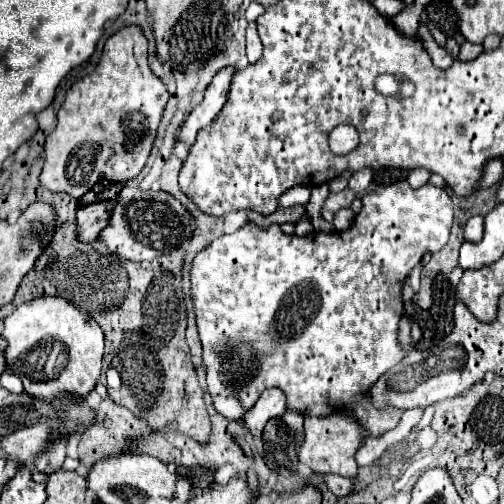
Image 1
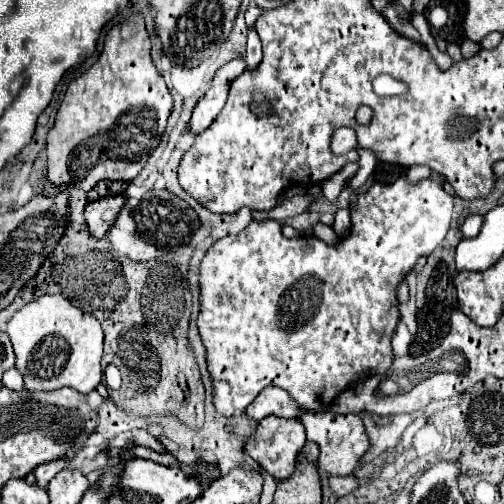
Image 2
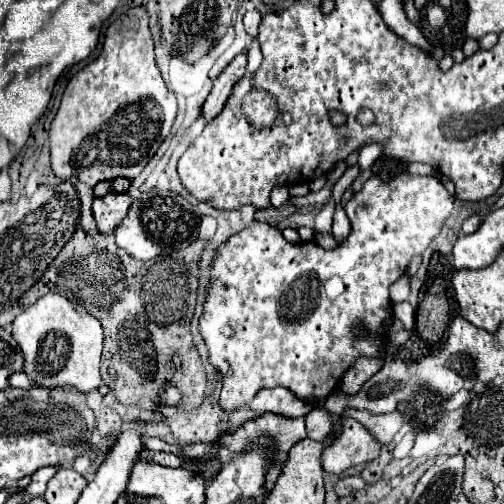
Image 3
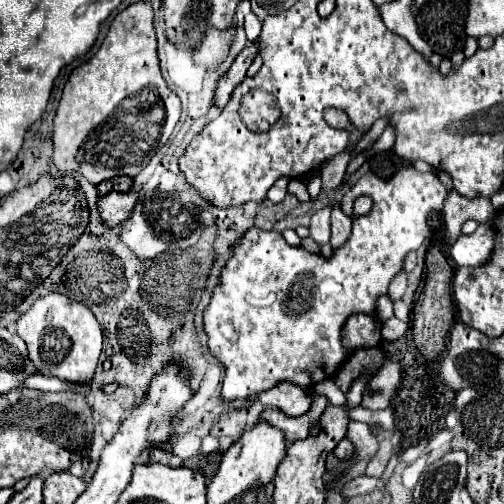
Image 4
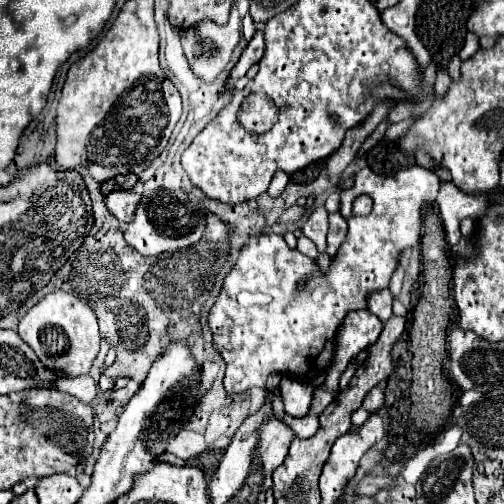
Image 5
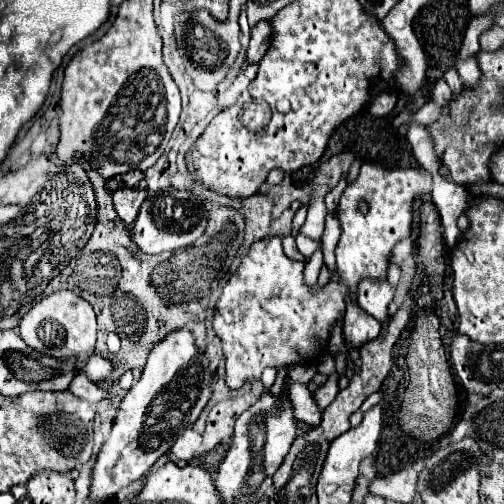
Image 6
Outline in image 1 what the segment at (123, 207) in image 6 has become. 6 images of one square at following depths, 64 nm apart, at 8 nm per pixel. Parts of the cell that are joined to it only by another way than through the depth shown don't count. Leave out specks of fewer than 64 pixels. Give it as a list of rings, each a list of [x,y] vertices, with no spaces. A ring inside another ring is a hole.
[[[104,200],[104,202],[94,202],[94,204],[86,204],[80,208],[76,220],[78,220],[78,238],[84,242],[94,242],[100,232],[104,230],[104,226],[110,222],[114,204]]]

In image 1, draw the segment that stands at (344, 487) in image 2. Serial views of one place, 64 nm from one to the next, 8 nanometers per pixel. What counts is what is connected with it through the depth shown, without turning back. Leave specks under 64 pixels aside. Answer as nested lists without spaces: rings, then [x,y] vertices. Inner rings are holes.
[[[326,474],[324,480],[326,480],[328,490],[330,490],[334,496],[338,496],[338,498],[352,492],[352,480],[350,480],[350,478],[336,476],[336,474]]]

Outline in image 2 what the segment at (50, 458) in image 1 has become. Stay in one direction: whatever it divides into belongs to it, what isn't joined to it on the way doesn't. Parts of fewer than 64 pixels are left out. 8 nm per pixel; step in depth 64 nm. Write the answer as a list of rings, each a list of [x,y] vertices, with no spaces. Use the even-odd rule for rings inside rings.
[[[64,458],[48,462],[48,464],[40,464],[40,468],[36,468],[36,472],[34,472],[36,486],[38,488],[46,488],[48,482],[50,482],[50,478],[54,478],[62,468],[64,468]]]

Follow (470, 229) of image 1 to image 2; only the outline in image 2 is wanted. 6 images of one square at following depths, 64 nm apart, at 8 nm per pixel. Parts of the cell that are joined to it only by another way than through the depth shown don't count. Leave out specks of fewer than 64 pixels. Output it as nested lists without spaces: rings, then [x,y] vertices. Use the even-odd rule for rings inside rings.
[[[468,216],[464,220],[464,224],[462,224],[462,234],[466,238],[472,238],[472,236],[476,236],[480,232],[480,226],[482,226],[482,218],[480,216]]]

